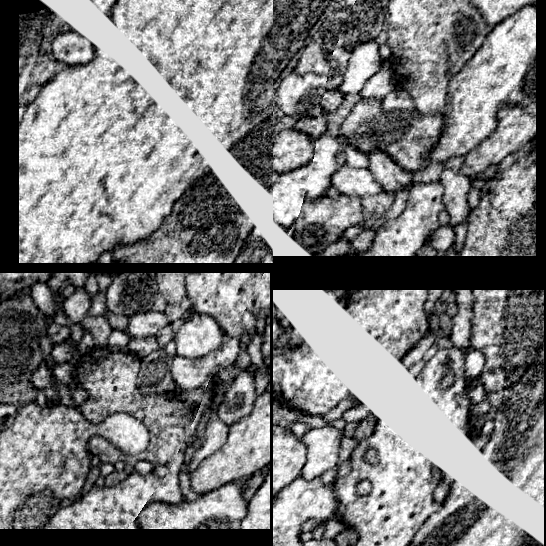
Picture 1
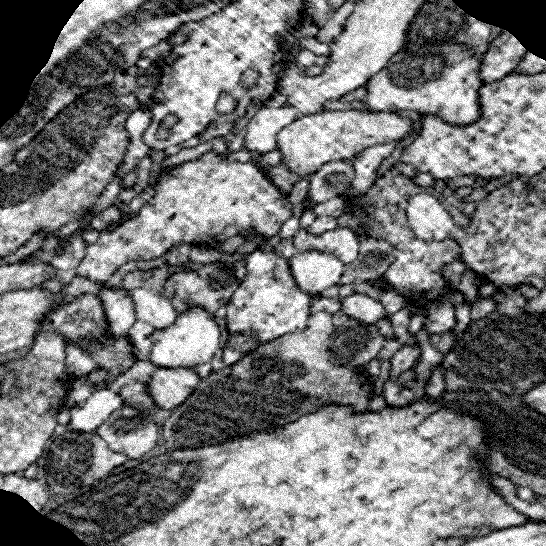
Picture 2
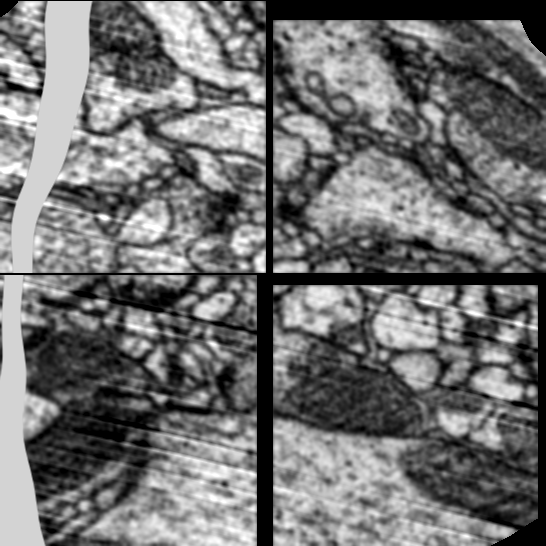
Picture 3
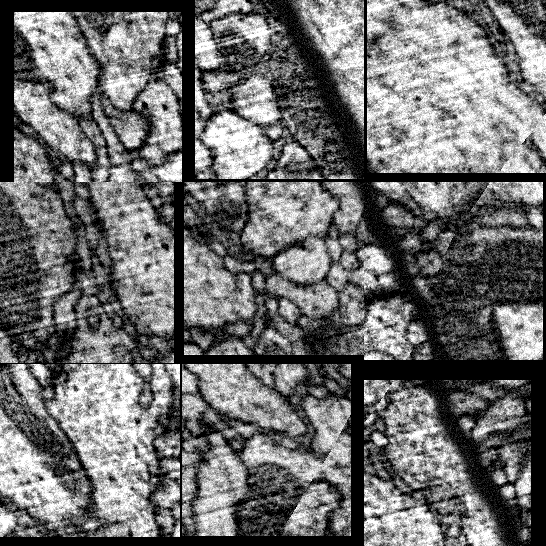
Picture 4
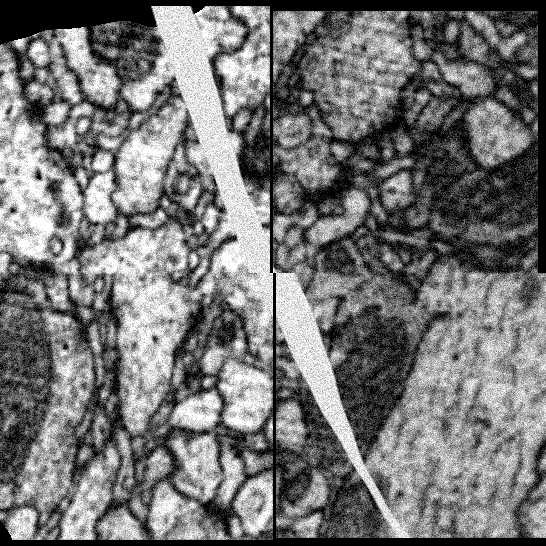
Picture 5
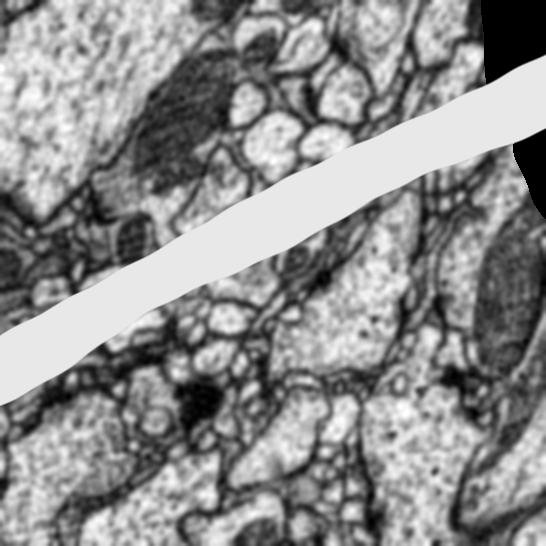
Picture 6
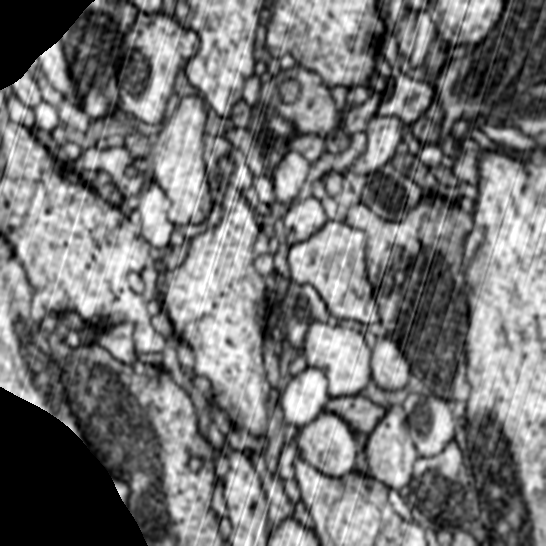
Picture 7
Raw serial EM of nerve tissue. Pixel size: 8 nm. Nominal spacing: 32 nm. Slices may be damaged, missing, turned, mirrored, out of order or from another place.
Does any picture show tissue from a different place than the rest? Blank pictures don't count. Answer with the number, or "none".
none

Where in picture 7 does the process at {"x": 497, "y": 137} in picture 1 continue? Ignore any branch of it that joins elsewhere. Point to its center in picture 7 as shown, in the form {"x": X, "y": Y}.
{"x": 247, "y": 506}

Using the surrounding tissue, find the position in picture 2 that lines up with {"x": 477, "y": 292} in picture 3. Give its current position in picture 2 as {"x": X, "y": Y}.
{"x": 113, "y": 315}

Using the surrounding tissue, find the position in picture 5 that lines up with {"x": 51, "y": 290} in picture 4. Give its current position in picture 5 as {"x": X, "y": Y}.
{"x": 54, "y": 322}

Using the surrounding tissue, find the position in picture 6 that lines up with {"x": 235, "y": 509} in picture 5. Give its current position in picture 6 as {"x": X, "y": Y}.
{"x": 326, "y": 46}

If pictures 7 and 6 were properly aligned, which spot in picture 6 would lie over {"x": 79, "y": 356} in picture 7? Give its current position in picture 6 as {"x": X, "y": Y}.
{"x": 489, "y": 372}

